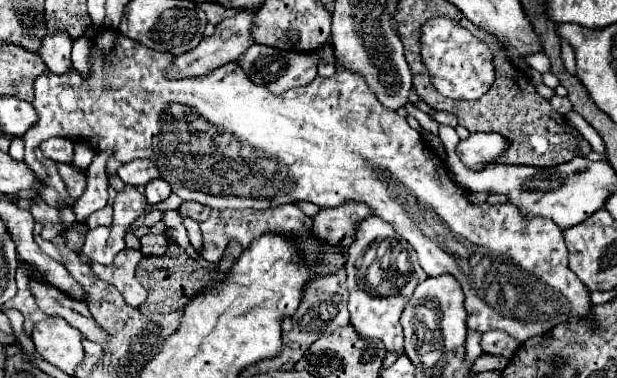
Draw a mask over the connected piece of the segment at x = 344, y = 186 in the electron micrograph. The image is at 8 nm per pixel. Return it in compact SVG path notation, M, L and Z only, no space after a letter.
M103 30L101 36L97 36L93 40L91 46L91 78L83 80L75 68L71 68L69 74L57 76L53 72L45 72L37 78L35 82L35 100L33 106L39 112L39 122L37 126L33 126L33 130L29 130L23 138L25 138L25 164L33 170L35 178L39 182L47 180L47 170L36 159L35 148L53 136L75 136L85 140L95 152L99 150L115 150L115 158L119 162L131 162L135 158L147 158L151 160L159 170L161 170L161 178L165 182L171 184L173 194L177 194L181 200L191 200L191 202L199 202L203 206L209 208L217 208L217 210L245 210L245 208L253 208L253 210L267 210L267 208L277 208L281 204L293 204L293 202L313 202L321 208L339 208L345 202L363 202L371 208L373 216L379 216L381 220L385 220L387 224L391 224L397 234L401 238L405 238L417 252L419 264L421 268L427 272L427 276L441 276L441 274L451 274L459 280L463 294L465 294L465 308L467 308L467 326L479 332L489 332L489 330L505 330L507 334L511 334L515 340L525 342L525 338L533 338L537 334L545 334L545 330L551 330L557 324L565 324L573 318L587 322L587 326L595 326L593 324L593 306L591 306L591 298L589 298L589 290L583 286L583 282L569 270L567 266L567 246L563 240L563 230L553 224L549 218L543 216L535 216L535 218L525 218L521 214L521 210L511 204L499 204L499 206L491 206L491 204L479 204L475 206L473 202L469 202L469 192L465 192L463 188L459 188L447 174L445 170L445 162L431 150L427 150L423 136L413 130L405 118L401 118L397 112L385 110L381 106L381 102L377 102L375 94L367 88L365 80L359 74L351 74L347 70L337 70L331 78L323 78L317 76L309 86L301 86L301 88L293 88L287 90L281 96L273 96L269 94L269 90L265 90L263 86L253 86L249 82L249 78L245 78L243 70L239 70L239 66L235 62L229 62L201 78L183 78L177 82L169 82L165 78L165 74L161 74L161 70L165 70L165 66L169 66L169 62L173 60L173 54L159 54L155 50L149 50L147 46L141 46L139 42L133 42L125 36L121 36L115 30Z

